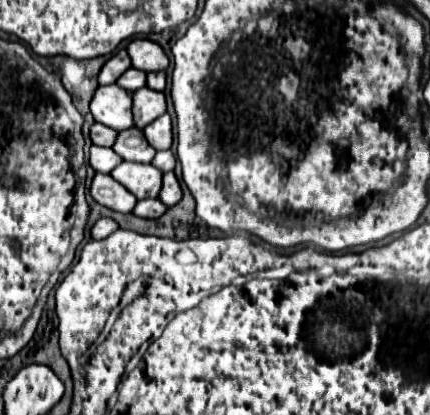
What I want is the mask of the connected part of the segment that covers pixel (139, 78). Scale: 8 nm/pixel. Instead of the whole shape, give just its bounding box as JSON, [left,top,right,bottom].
[117,68,147,92]

